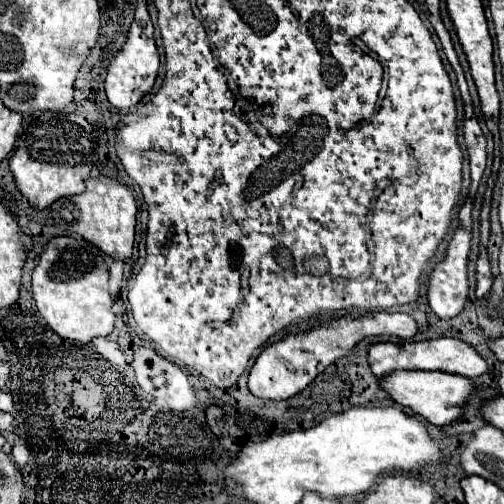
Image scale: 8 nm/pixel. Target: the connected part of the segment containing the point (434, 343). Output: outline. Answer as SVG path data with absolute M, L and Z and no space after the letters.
M442 337L442 339L430 339L430 341L404 341L404 343L372 343L368 347L368 363L376 377L384 377L398 369L422 369L422 371L444 371L462 375L468 379L480 377L488 371L486 361L464 341Z

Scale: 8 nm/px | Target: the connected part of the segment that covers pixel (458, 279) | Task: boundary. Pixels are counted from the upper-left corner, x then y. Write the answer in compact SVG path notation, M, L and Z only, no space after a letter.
M468 197L464 201L464 205L460 207L458 211L458 219L460 219L460 225L458 229L454 231L454 237L450 239L448 243L448 249L444 253L444 259L440 263L434 265L430 277L428 277L428 289L426 289L426 297L428 297L428 305L430 309L442 317L442 319L452 319L456 317L464 305L466 305L466 299L468 299L468 279L466 279L466 263L468 263L468 251L470 251L470 237L472 237L472 219L470 219L470 213L472 213L472 197Z

